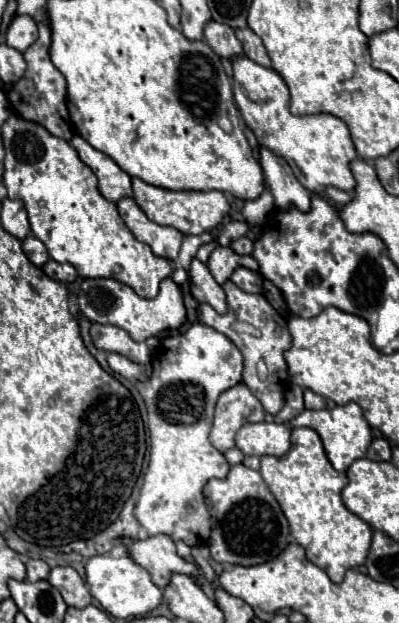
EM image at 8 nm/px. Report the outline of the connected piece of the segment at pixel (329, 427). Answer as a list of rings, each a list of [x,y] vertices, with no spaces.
[[[356,402],[344,404],[344,406],[334,406],[334,408],[324,408],[324,410],[304,410],[300,416],[296,416],[290,422],[290,426],[292,428],[308,426],[308,428],[316,430],[320,434],[320,438],[322,438],[322,444],[324,444],[324,450],[328,454],[328,460],[332,462],[332,466],[338,472],[348,470],[348,466],[354,460],[364,458],[366,456],[366,450],[368,450],[368,446],[372,442],[370,424],[366,422],[366,418],[362,414],[362,408]]]

